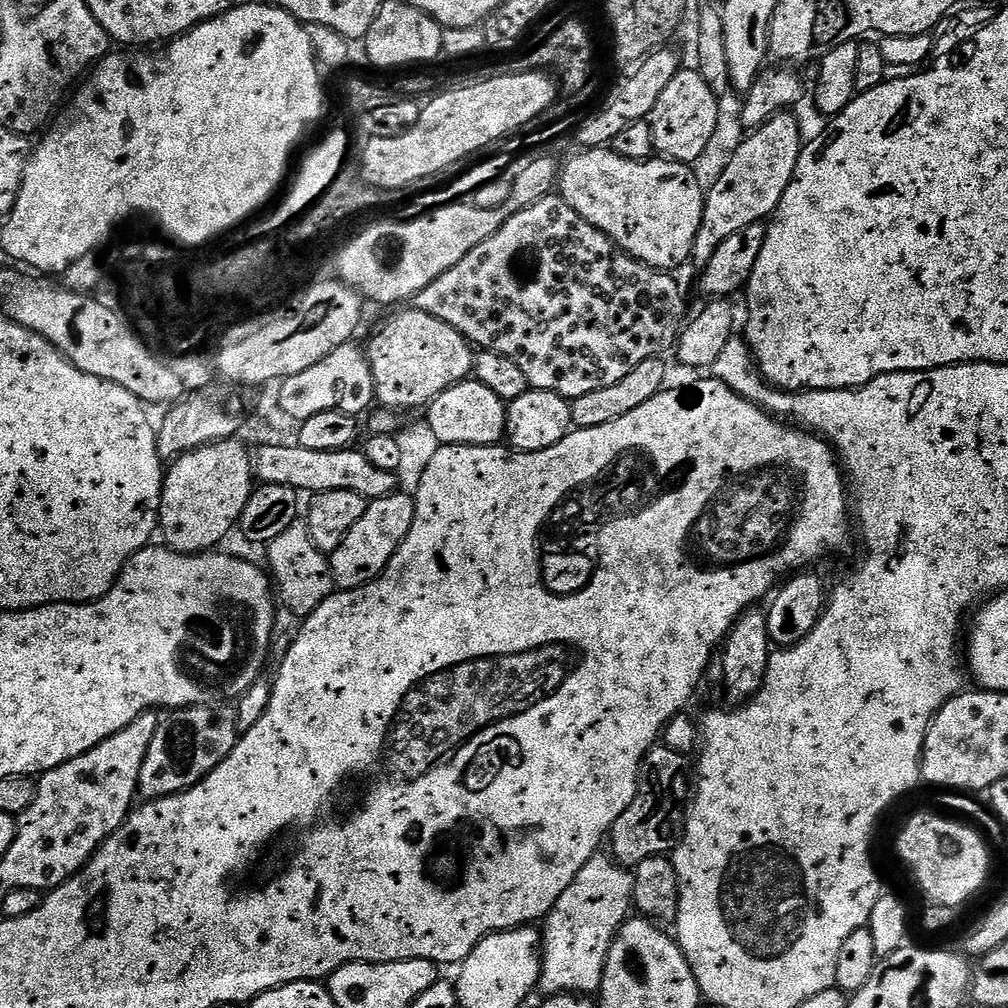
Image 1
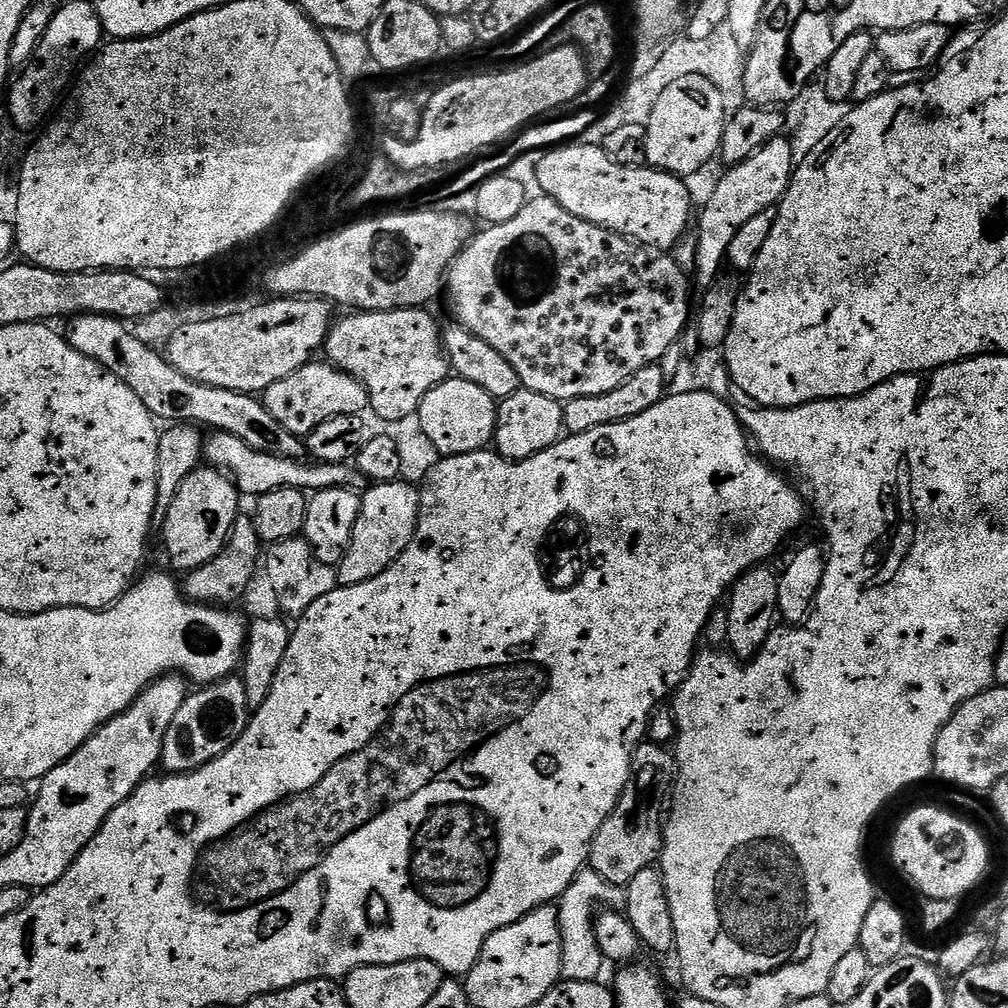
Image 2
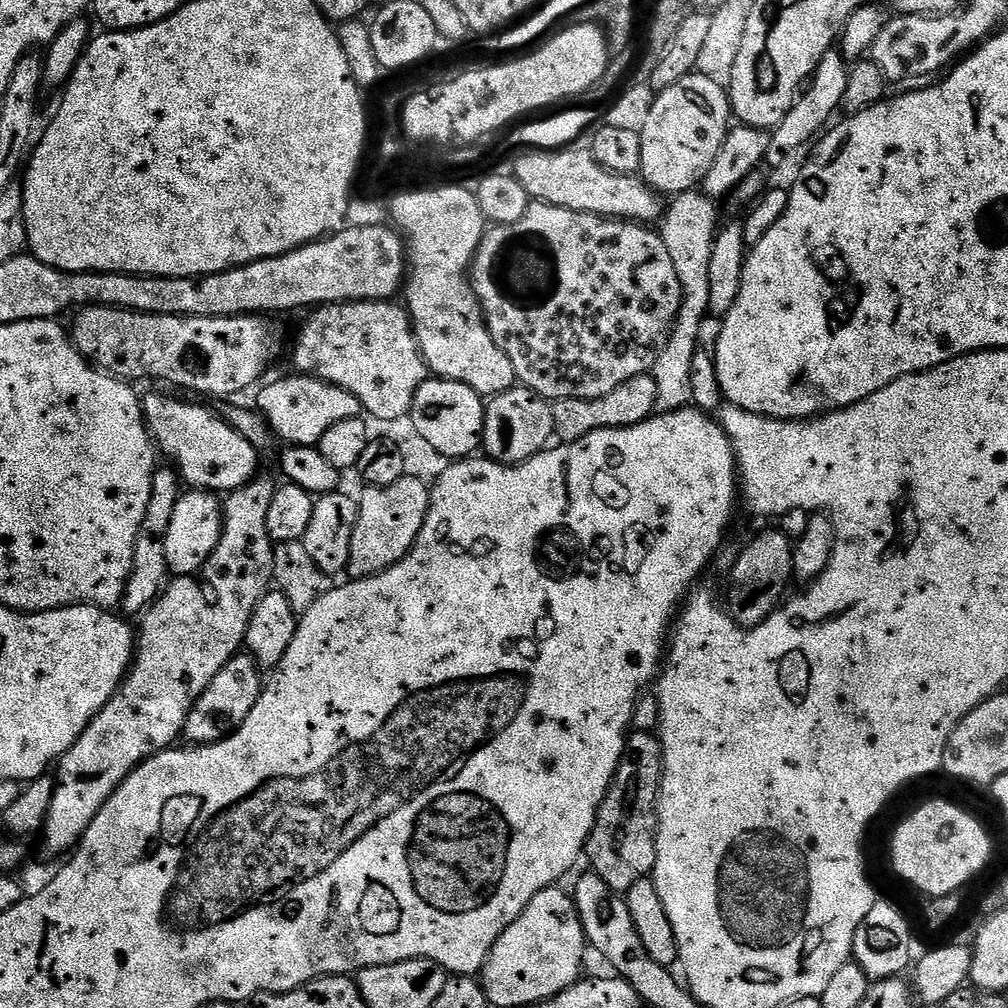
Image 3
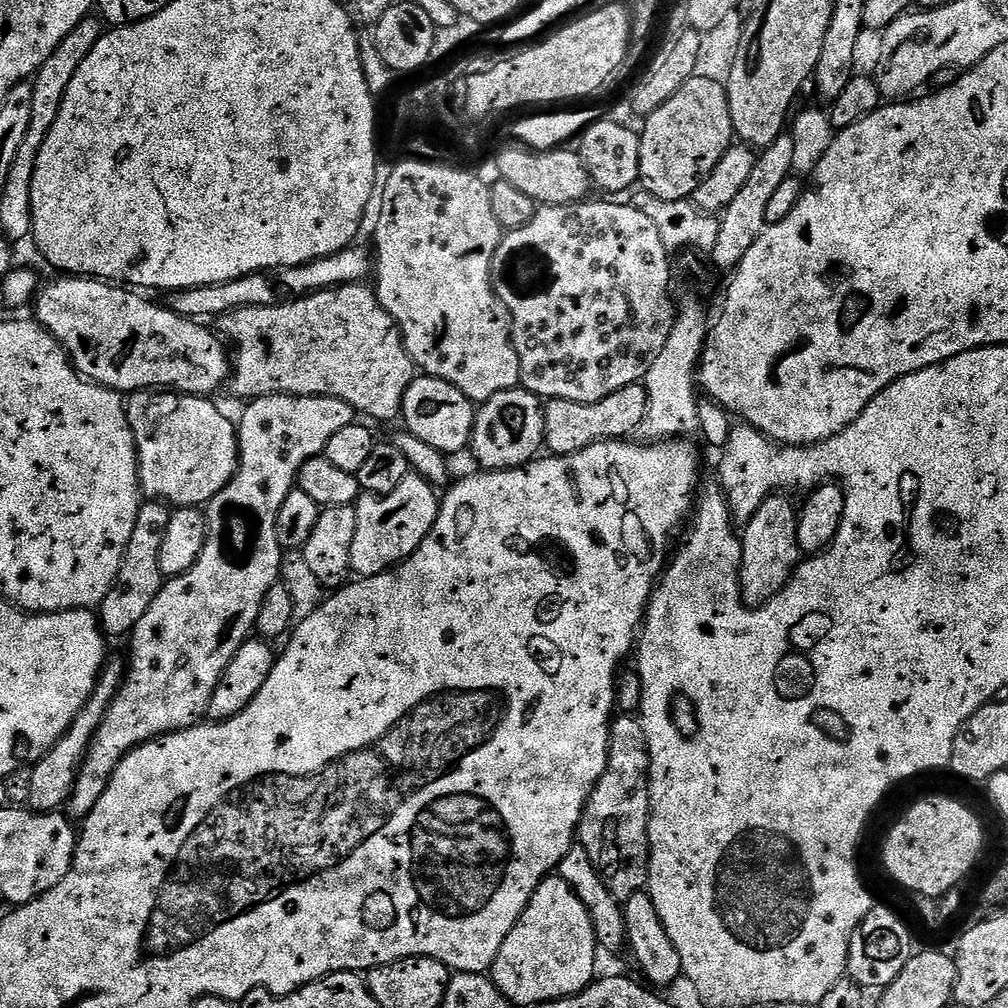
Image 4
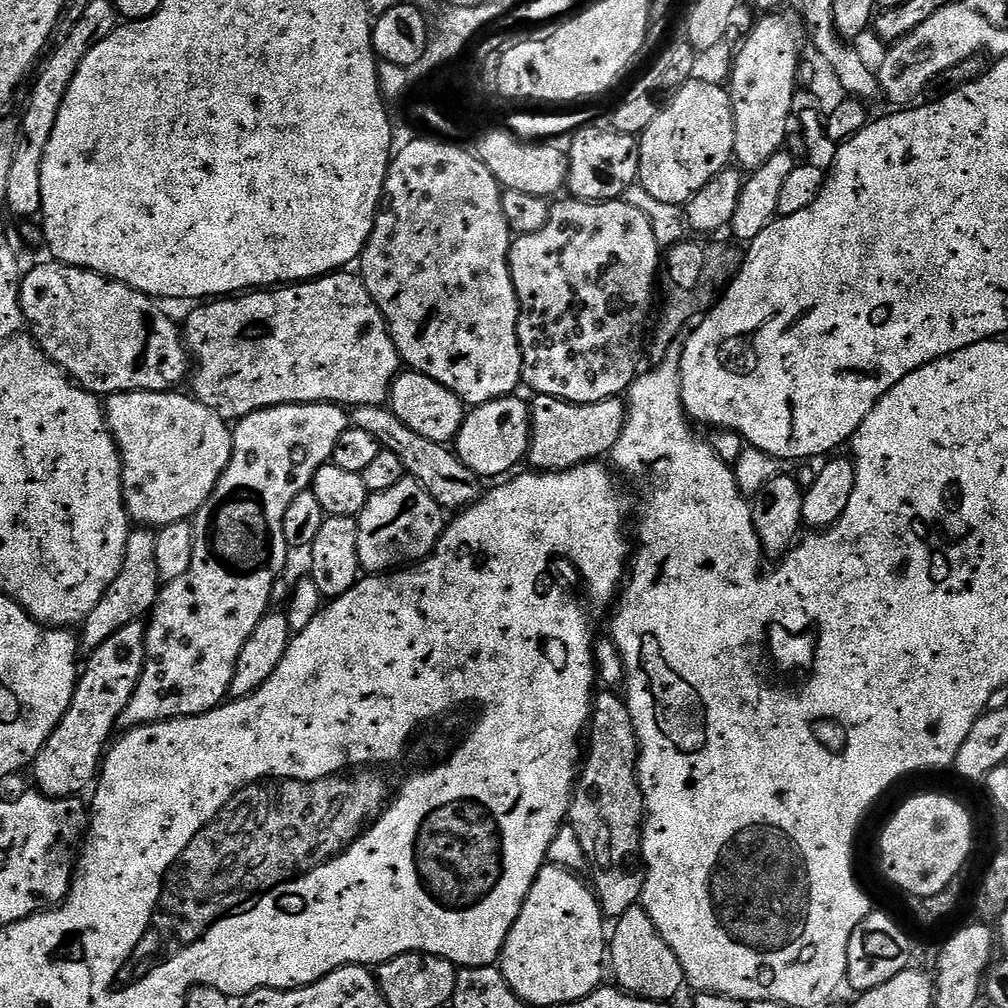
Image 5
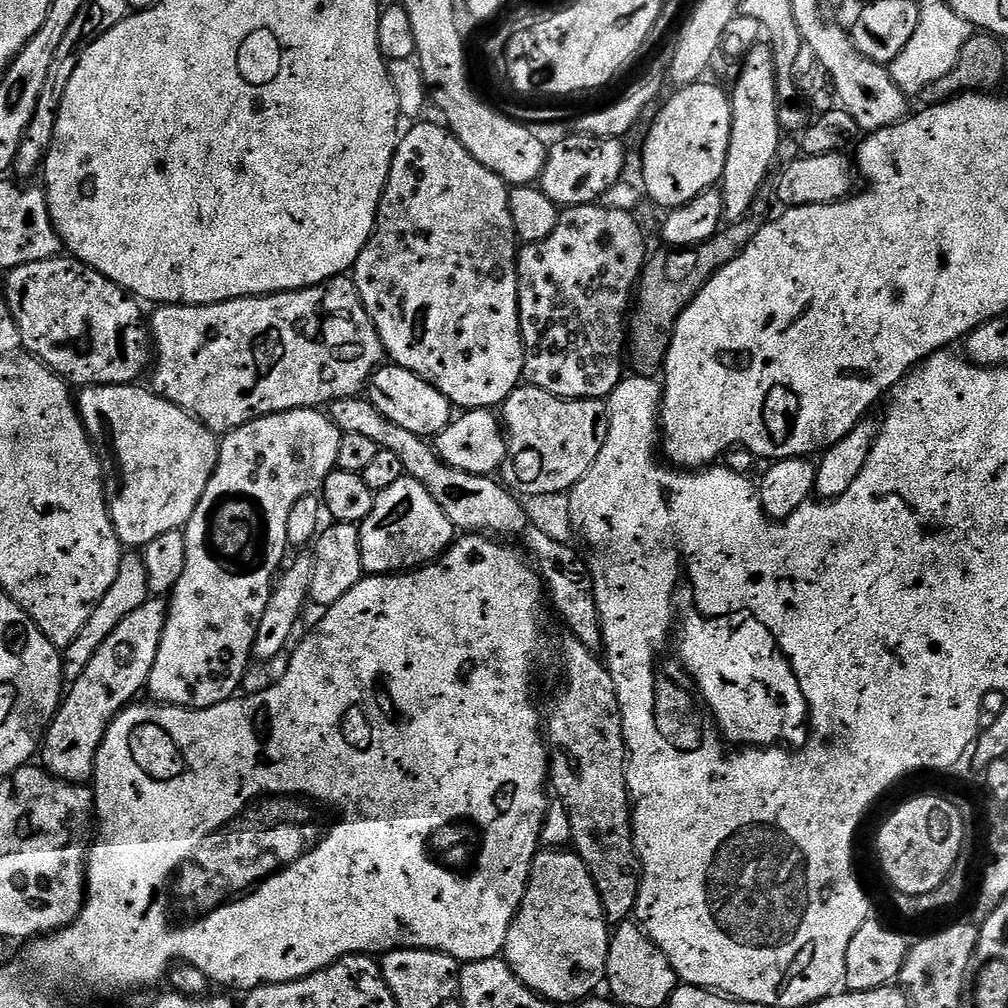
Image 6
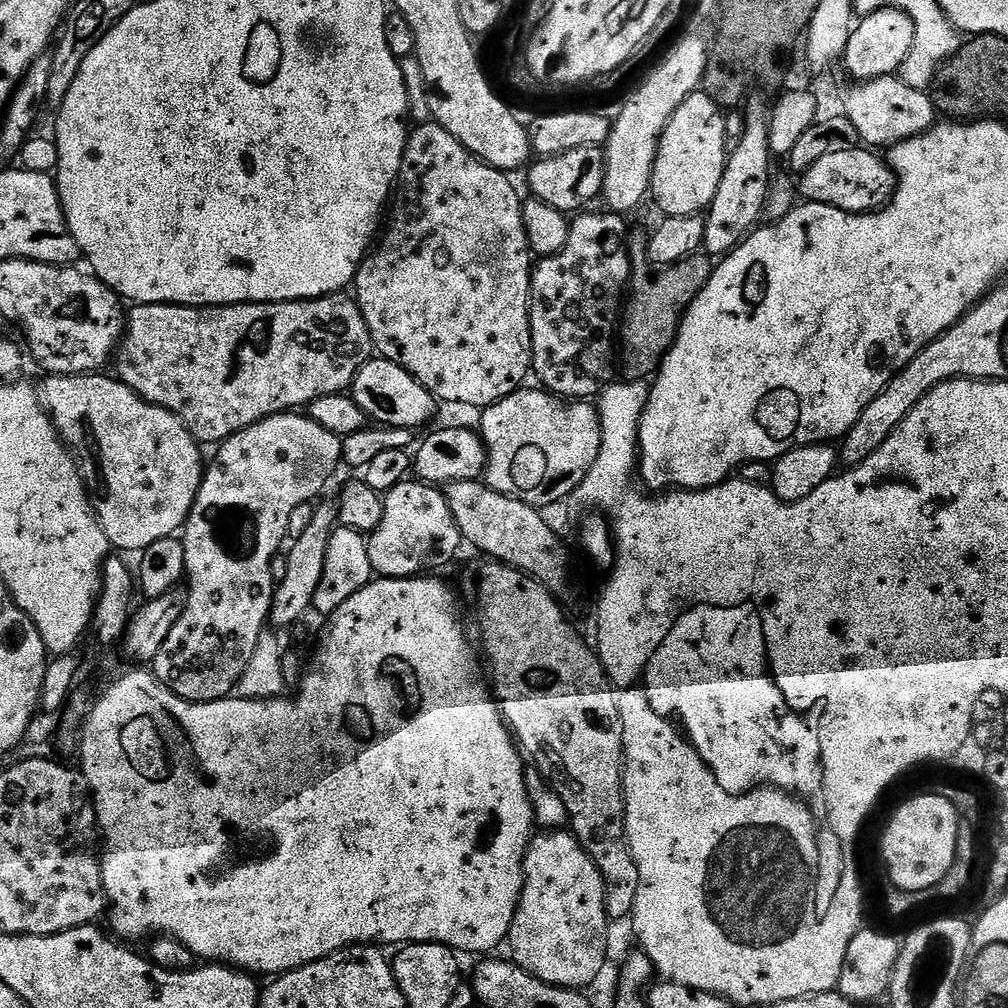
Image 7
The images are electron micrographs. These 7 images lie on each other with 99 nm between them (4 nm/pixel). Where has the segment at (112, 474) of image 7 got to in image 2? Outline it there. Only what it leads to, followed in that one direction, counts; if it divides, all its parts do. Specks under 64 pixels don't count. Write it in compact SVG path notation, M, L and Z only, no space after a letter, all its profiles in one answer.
M213 431L204 445L204 456L211 467L232 477L237 492L245 497L252 496L251 498L259 498L262 494L270 494L270 490L279 488L298 488L309 493L320 492L323 488L356 488L362 481L361 475L351 465L321 464L294 456L259 452L254 450L254 446L246 446L242 438L234 438L234 434L229 432Z

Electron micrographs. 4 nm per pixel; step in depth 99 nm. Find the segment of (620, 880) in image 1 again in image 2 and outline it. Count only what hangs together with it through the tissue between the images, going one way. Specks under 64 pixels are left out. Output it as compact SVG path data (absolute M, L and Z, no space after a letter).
M585 870L577 876L575 882L564 891L558 901L560 914L560 933L562 934L562 976L566 980L601 979L600 971L606 967L606 961L596 937L597 909L601 906L620 906L624 903L625 889L611 884L599 873Z

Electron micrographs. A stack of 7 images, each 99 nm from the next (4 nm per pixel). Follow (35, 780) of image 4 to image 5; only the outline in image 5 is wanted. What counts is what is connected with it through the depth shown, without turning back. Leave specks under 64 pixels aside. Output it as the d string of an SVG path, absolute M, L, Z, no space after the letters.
M143 619L130 622L122 626L122 630L114 630L106 642L102 642L87 657L88 665L83 665L76 681L74 698L58 726L46 738L42 750L30 765L30 773L36 779L35 787L45 796L53 796L61 800L67 796L79 797L84 787L91 785L97 779L102 767L102 761L106 755L106 749L113 739L112 731L117 731L120 723L120 715L126 710L138 682L142 678L142 670L146 662L146 624Z

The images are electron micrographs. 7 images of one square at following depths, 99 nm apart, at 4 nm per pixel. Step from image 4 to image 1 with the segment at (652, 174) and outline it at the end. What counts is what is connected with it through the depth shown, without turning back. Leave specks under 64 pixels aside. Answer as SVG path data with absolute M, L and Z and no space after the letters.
M682 70L670 86L662 90L662 98L658 98L658 106L654 106L650 123L654 130L654 146L661 157L695 165L698 154L706 150L706 142L710 142L714 134L714 126L718 126L718 97L699 71Z

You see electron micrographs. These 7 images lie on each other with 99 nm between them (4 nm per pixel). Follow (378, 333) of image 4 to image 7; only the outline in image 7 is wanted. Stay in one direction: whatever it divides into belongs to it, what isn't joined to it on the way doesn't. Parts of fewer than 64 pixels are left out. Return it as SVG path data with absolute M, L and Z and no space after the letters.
M333 294L331 296L319 296L316 300L287 300L284 304L229 304L227 306L221 306L218 308L185 308L178 304L138 304L135 305L131 310L132 313L127 313L126 316L126 327L122 332L122 339L114 353L114 364L116 360L116 372L114 371L115 379L121 380L126 387L130 390L134 390L140 395L143 400L147 400L150 404L157 404L160 408L165 408L168 412L173 412L178 419L184 423L186 430L194 439L197 440L201 445L211 446L219 445L221 442L228 439L228 437L235 434L235 432L241 432L243 428L248 428L251 424L256 424L260 420L265 420L267 416L278 416L281 414L291 413L293 410L303 409L305 406L311 404L314 398L322 398L323 396L329 396L335 392L343 393L345 389L351 385L352 380L358 374L358 370L370 359L374 352L374 345L372 343L372 335L370 330L366 326L364 321L364 315L360 313L360 305L356 303L355 299L349 298L344 294Z

